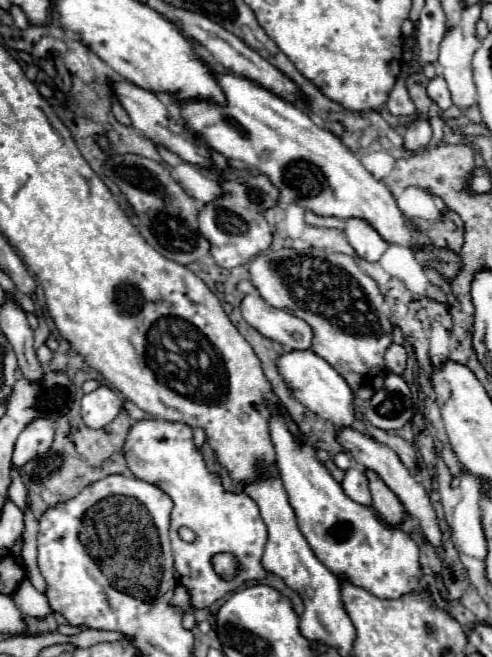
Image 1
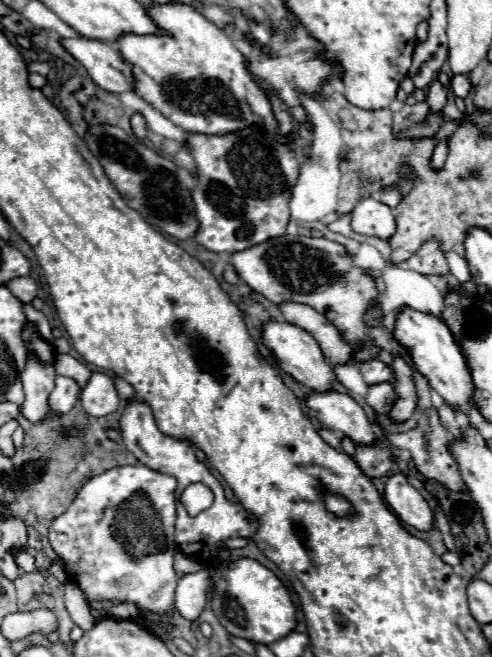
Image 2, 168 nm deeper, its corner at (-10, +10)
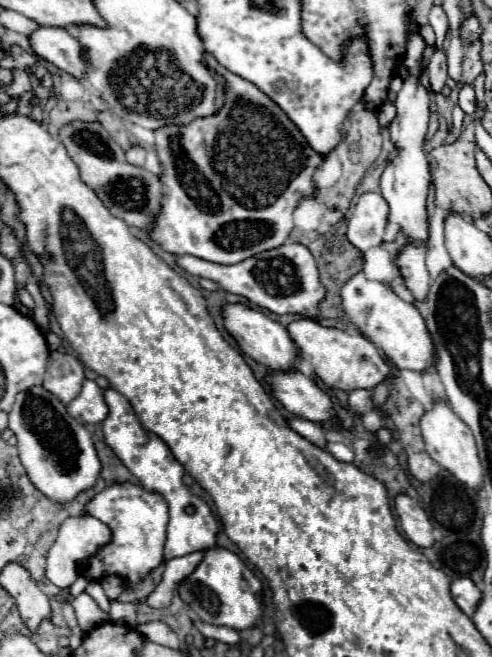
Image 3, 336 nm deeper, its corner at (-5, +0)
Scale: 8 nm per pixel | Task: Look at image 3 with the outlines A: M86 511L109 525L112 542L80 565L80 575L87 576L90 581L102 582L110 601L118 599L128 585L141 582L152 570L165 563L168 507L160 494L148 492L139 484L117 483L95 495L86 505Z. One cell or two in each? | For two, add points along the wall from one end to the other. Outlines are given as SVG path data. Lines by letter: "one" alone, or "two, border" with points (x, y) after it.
A: two, border (101, 581), (106, 575), (116, 574), (127, 585)

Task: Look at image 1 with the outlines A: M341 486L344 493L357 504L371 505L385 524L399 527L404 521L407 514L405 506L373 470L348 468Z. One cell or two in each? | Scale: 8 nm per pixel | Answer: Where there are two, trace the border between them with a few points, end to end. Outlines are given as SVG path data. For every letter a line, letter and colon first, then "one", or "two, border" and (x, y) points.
A: two, border (365, 470), (368, 487), (371, 504)

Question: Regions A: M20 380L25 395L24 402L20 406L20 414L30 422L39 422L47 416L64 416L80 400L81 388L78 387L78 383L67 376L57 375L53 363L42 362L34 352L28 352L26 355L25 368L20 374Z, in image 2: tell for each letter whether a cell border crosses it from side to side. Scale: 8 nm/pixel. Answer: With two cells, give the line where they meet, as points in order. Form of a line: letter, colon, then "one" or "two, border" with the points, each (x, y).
A: two, border (57, 375), (54, 380), (54, 386), (47, 398), (47, 407), (50, 415)

